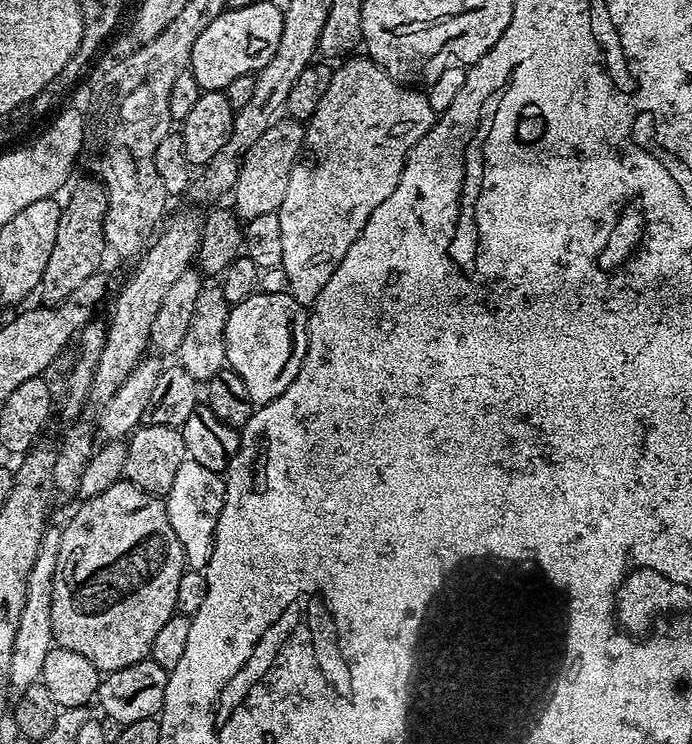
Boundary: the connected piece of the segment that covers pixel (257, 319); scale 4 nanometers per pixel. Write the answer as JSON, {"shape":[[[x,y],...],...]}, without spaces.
{"shape":[[[257,290],[250,298],[231,305],[226,322],[226,364],[242,378],[246,394],[253,405],[269,404],[278,398],[294,382],[308,349],[308,312],[287,291],[264,292]]]}

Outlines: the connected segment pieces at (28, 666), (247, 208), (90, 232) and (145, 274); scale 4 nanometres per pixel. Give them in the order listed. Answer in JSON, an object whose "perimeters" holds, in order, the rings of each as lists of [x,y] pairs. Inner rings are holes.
{"perimeters":[[[[54,526],[47,527],[41,540],[39,552],[29,578],[27,580],[27,596],[20,618],[20,626],[16,632],[15,644],[10,664],[9,701],[20,700],[22,694],[30,686],[39,683],[42,665],[46,656],[54,647],[53,619],[51,607],[53,606],[53,580],[57,570],[58,547],[61,546],[62,530]]],[[[277,119],[242,157],[240,173],[230,193],[231,207],[241,221],[247,222],[261,217],[262,214],[280,211],[290,174],[304,151],[305,131],[305,125],[299,120]]],[[[99,181],[84,182],[73,190],[68,204],[65,203],[54,248],[50,252],[50,259],[40,280],[38,296],[41,296],[40,300],[45,305],[58,305],[89,276],[101,271],[100,263],[104,260],[104,252],[106,253],[104,219],[107,205],[104,186]]],[[[184,212],[170,220],[163,225],[162,231],[139,259],[140,265],[137,266],[136,273],[125,282],[124,289],[116,296],[112,318],[107,321],[105,350],[94,370],[92,383],[92,396],[100,396],[101,401],[110,399],[122,386],[122,382],[126,382],[128,375],[140,365],[140,361],[145,359],[147,352],[144,351],[149,351],[150,348],[154,318],[158,318],[158,310],[162,306],[162,298],[166,298],[166,290],[170,290],[172,283],[189,271],[197,259],[200,251],[201,217]]]]}

